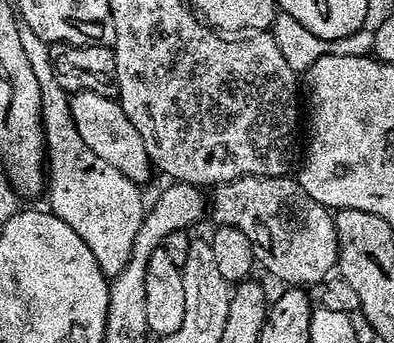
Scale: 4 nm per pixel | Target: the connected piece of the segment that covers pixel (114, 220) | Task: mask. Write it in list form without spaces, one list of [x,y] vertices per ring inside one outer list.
[[[26,42],[23,54],[31,62],[35,73],[35,82],[39,84],[39,102],[41,103],[41,125],[45,131],[45,155],[47,157],[47,197],[48,207],[83,242],[87,242],[95,262],[112,278],[117,276],[123,266],[127,266],[129,255],[135,242],[135,234],[143,222],[147,211],[147,200],[141,197],[142,189],[131,182],[115,166],[103,162],[75,128],[75,118],[71,118],[69,105],[70,93],[65,91],[53,73],[51,47],[44,42]]]

